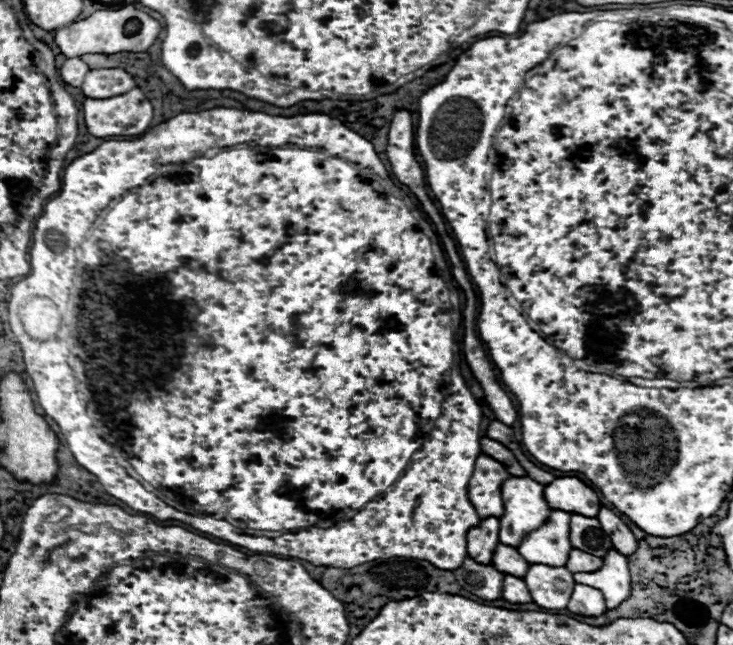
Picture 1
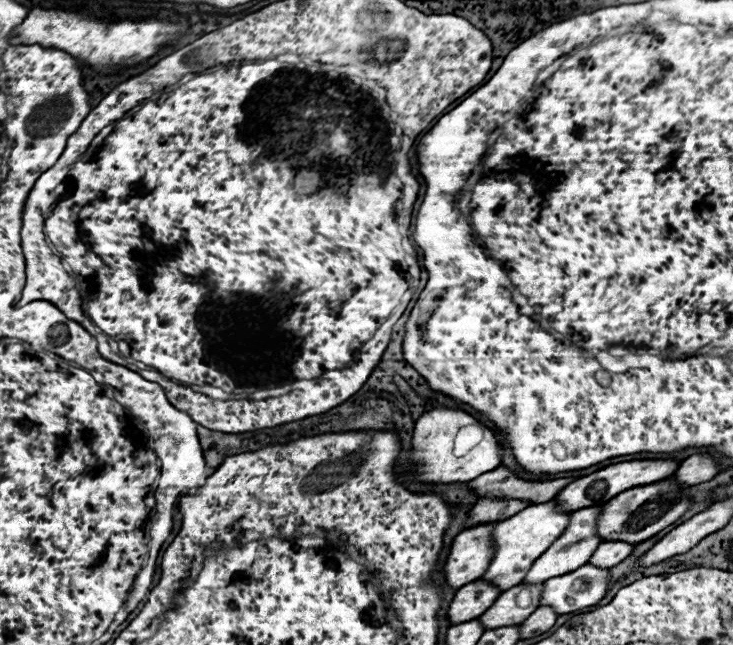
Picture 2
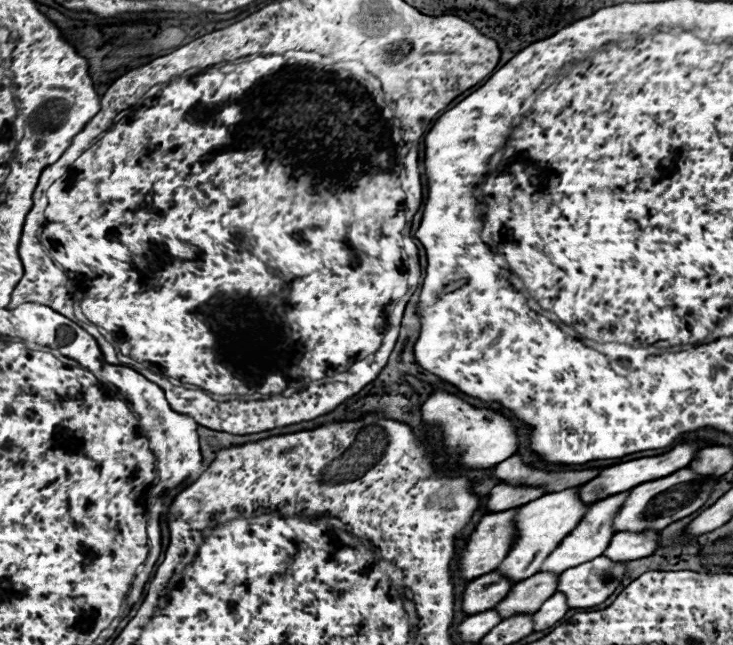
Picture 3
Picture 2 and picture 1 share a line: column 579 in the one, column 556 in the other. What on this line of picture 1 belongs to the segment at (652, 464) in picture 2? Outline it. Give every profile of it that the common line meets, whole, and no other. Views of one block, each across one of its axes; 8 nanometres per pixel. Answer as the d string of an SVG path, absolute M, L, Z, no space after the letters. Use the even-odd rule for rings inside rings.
M574 476L556 478L554 482L550 482L550 486L544 488L544 492L552 510L556 508L570 514L596 518L602 508L596 492L590 486L586 486L580 478Z

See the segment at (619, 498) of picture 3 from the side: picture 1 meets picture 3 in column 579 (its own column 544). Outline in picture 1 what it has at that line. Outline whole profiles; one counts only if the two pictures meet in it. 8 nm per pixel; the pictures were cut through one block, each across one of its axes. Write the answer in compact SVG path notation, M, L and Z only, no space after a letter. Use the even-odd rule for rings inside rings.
M552 510L550 520L540 526L540 530L528 534L518 546L518 552L530 564L566 568L572 548L574 546L570 544L570 514L562 510Z

